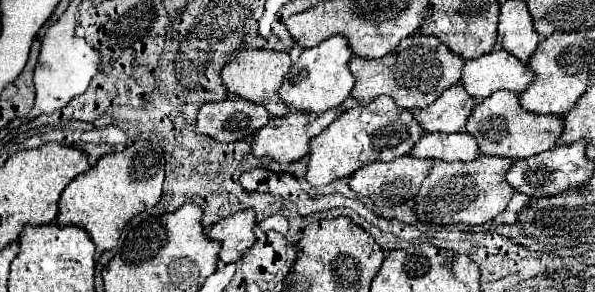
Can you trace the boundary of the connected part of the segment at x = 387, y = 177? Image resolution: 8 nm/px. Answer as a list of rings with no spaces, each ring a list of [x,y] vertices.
[[[401,156],[391,162],[373,162],[363,168],[359,168],[353,176],[349,176],[349,186],[359,196],[371,198],[375,206],[399,206],[405,200],[413,198],[419,192],[419,186],[423,178],[429,174],[429,168],[433,166],[433,160],[415,160],[411,156]]]

